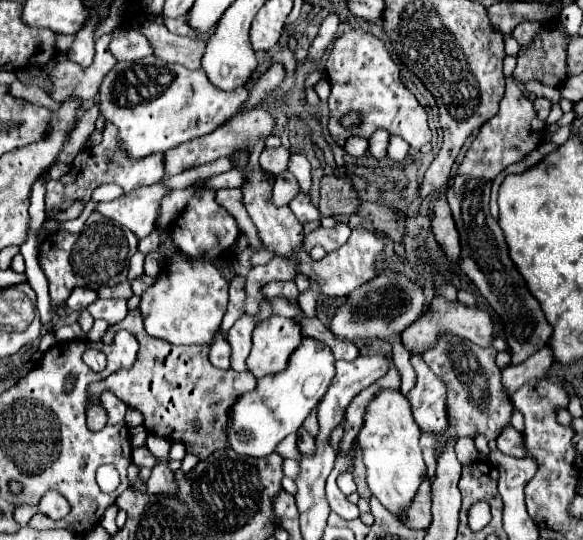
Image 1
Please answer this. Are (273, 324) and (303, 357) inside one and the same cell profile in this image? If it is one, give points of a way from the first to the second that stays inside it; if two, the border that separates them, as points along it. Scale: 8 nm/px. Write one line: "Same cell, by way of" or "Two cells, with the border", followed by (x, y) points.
Two cells, with the border (267, 376), (285, 370), (289, 357), (291, 357), (293, 351), (297, 350), (297, 347), (300, 347), (301, 341), (305, 337)

